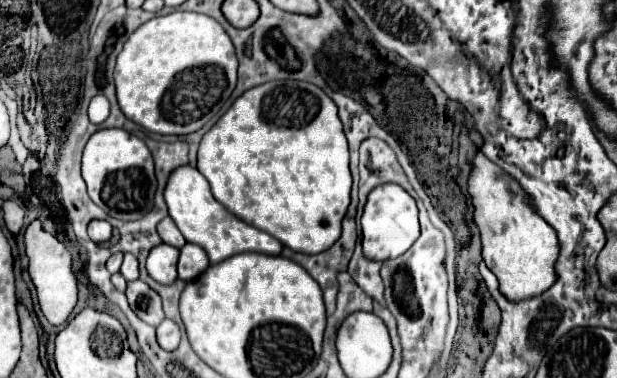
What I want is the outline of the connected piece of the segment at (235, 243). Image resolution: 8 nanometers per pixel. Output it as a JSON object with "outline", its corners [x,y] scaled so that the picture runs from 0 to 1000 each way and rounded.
{"outline":[[[310,437],[287,442],[287,452],[280,452],[280,463],[274,463],[274,474],[271,474],[264,521],[274,548],[274,569],[284,585],[284,595],[290,601],[290,611],[297,616],[297,627],[306,643],[326,648],[335,664],[342,696],[355,696],[355,690],[361,690],[374,675],[394,669],[394,664],[452,675],[452,664],[459,653],[436,616],[400,595],[397,585],[384,579],[381,569],[371,569],[371,558],[355,532],[345,526],[342,505],[339,505],[339,484],[319,452],[319,442],[310,442]]]}

